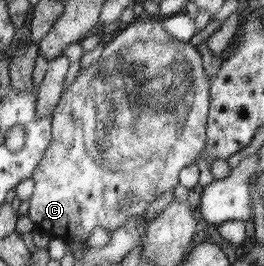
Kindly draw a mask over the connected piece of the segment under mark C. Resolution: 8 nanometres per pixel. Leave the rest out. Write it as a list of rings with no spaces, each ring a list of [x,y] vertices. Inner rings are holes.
[[[135,19],[123,26],[122,32],[106,44],[100,58],[82,72],[79,71],[72,84],[61,94],[52,113],[51,143],[31,178],[34,181],[34,192],[30,197],[28,218],[32,219],[39,231],[51,238],[62,239],[67,243],[80,243],[86,249],[89,248],[87,240],[96,227],[104,227],[110,233],[132,218],[145,218],[148,204],[162,194],[169,195],[170,192],[180,191],[180,183],[184,183],[180,175],[188,171],[188,166],[200,163],[207,138],[207,117],[210,115],[210,79],[212,75],[208,75],[208,67],[204,67],[204,51],[200,51],[199,45],[193,46],[176,39],[168,33],[161,21]],[[126,199],[128,204],[122,206],[122,201]]]

